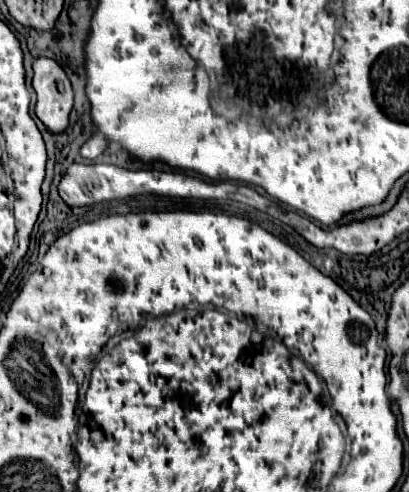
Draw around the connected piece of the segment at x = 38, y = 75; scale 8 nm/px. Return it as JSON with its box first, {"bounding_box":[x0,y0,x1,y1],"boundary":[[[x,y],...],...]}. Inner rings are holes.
{"bounding_box":[32,58,72,132],"boundary":[[[36,58],[32,62],[32,88],[36,92],[36,116],[52,132],[64,132],[68,128],[68,116],[72,110],[72,86],[62,66],[52,58]]]}

